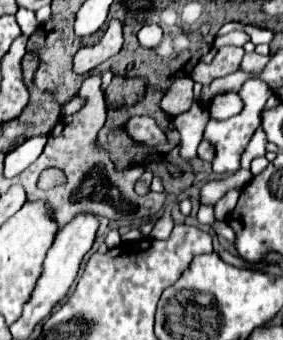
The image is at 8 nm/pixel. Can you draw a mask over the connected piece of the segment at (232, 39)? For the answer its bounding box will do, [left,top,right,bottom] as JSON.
[215,30,249,48]

